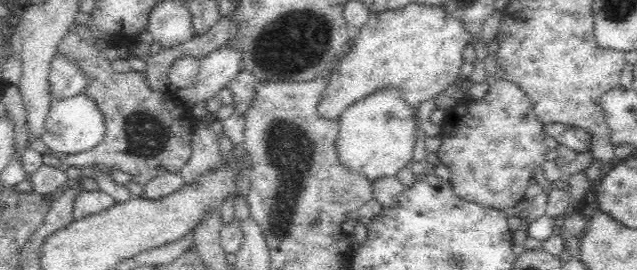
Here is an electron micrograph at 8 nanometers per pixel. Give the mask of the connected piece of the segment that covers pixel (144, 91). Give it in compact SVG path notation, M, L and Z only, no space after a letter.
M78 34L63 36L57 45L57 55L79 67L79 71L89 79L84 92L96 99L101 113L106 116L106 134L95 149L77 154L53 152L55 162L64 169L71 166L82 169L93 163L115 165L129 173L132 180L142 187L165 171L180 172L190 157L194 129L191 128L191 118L185 118L183 106L179 107L172 92L161 94L151 90L141 72L117 72L111 60L102 58L96 48L79 38Z

